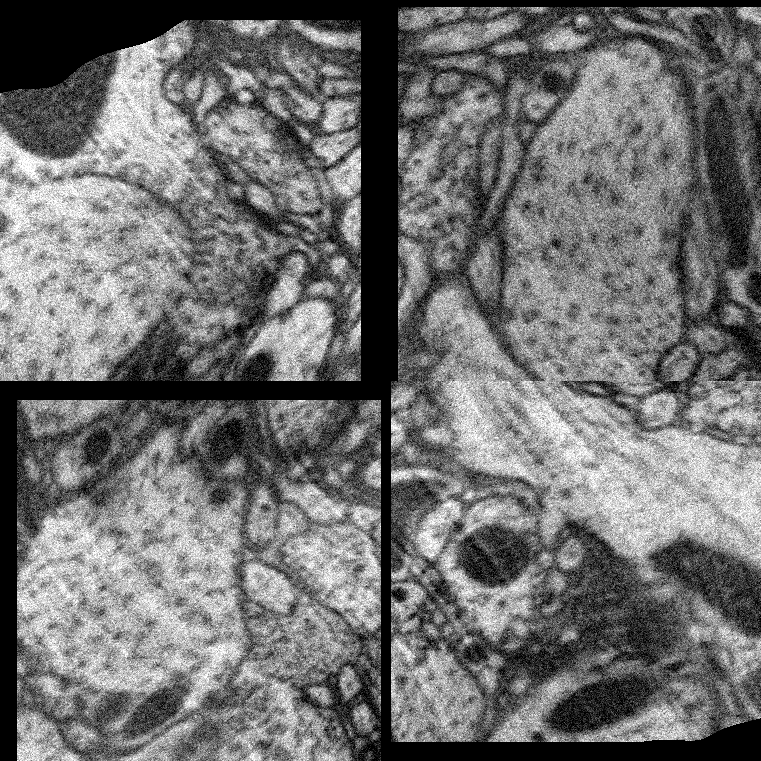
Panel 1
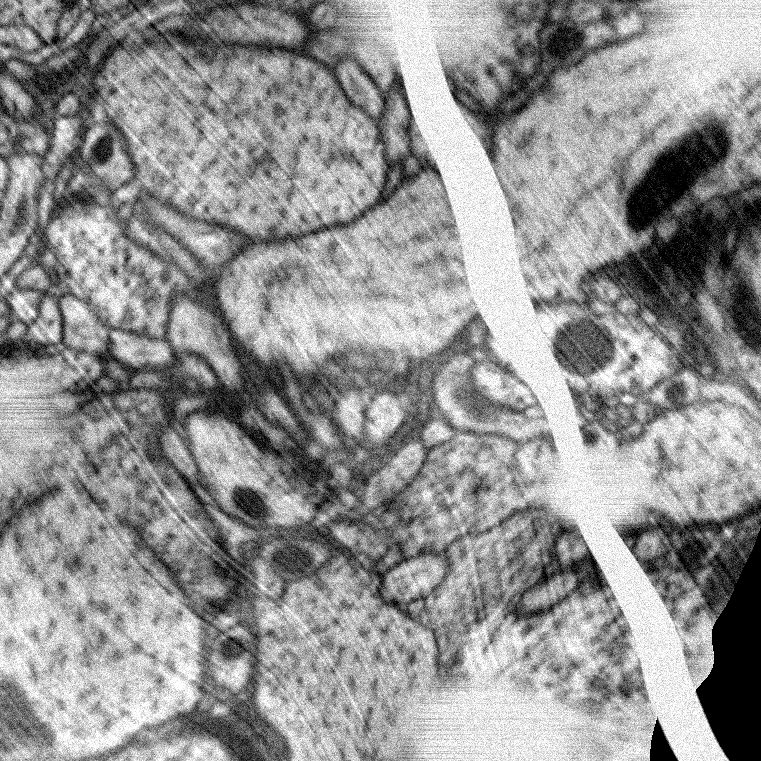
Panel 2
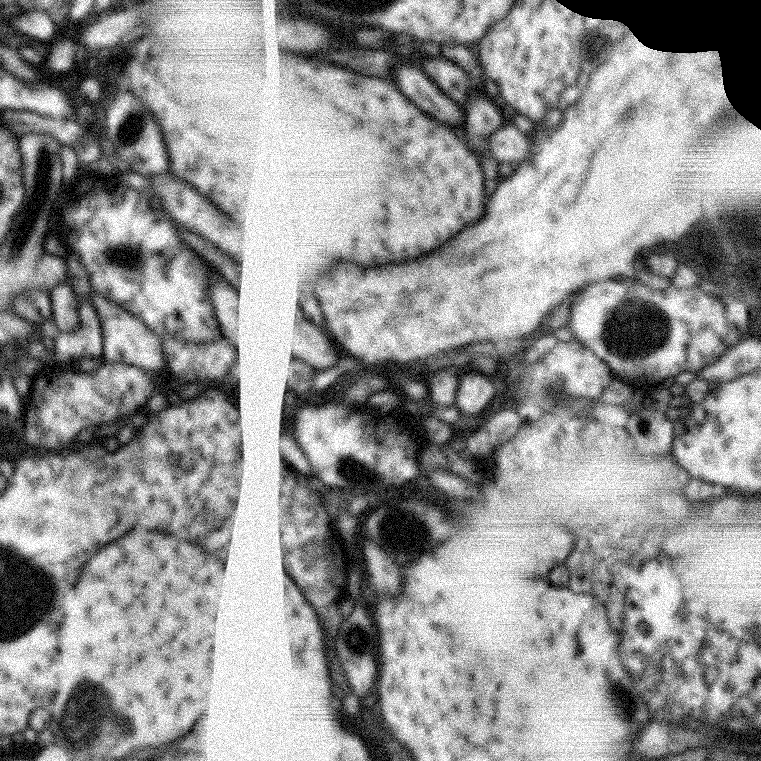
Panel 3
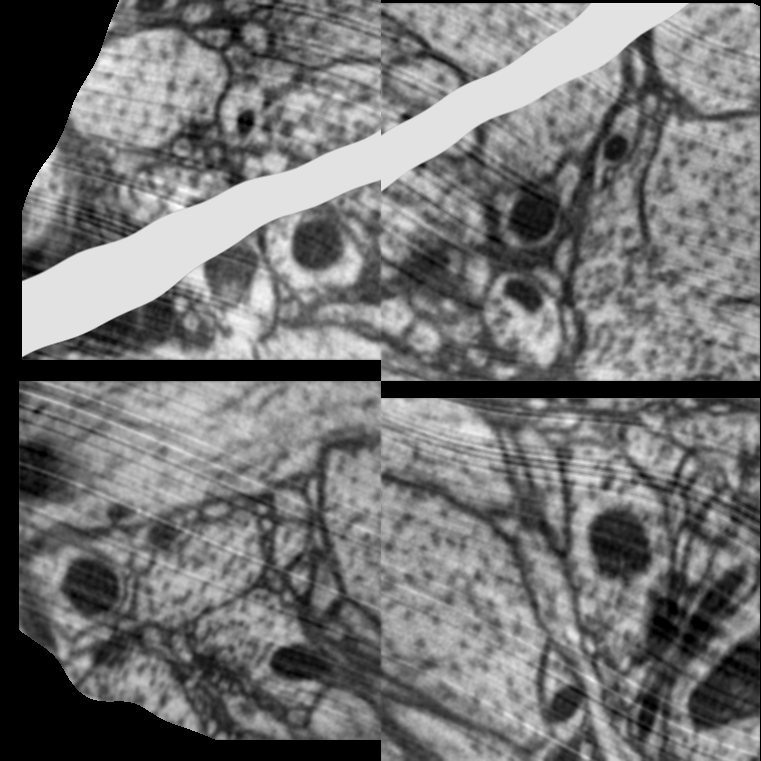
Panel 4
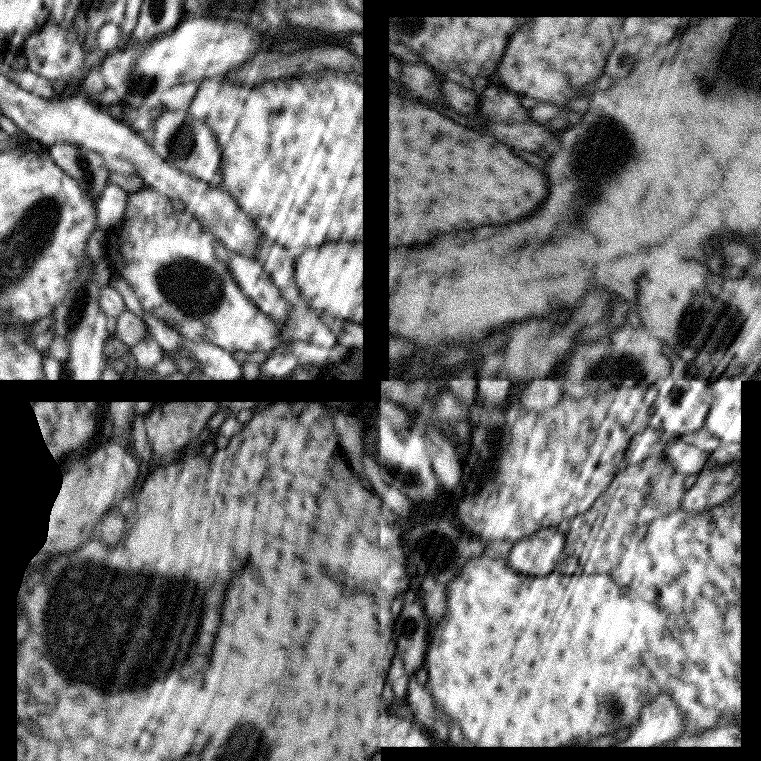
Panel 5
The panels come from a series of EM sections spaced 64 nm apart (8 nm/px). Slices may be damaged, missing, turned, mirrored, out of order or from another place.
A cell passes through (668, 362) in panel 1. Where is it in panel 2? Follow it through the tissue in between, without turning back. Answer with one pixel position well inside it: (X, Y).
(355, 83)

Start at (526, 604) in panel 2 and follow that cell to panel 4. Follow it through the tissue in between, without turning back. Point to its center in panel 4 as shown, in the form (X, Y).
(240, 0)

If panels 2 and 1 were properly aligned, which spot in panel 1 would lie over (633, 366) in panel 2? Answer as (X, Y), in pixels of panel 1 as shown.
(489, 610)

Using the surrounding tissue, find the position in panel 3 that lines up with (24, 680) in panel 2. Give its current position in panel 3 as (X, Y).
(104, 674)

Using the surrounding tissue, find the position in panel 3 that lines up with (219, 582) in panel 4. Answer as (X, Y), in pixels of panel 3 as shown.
(513, 35)

